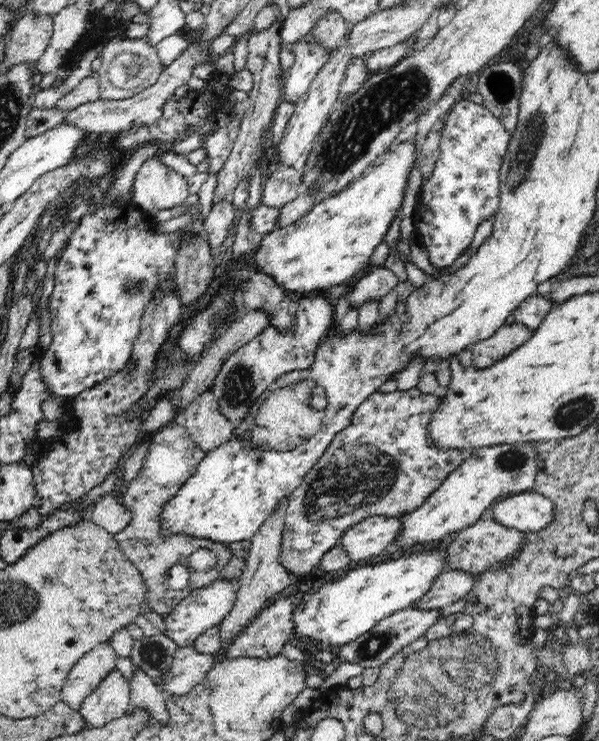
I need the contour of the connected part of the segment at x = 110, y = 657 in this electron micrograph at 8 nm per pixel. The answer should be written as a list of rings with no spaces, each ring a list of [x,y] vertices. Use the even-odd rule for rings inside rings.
[[[110,641],[96,645],[68,671],[64,686],[62,687],[61,700],[72,710],[79,710],[80,704],[100,684],[107,674],[115,669],[116,653]]]

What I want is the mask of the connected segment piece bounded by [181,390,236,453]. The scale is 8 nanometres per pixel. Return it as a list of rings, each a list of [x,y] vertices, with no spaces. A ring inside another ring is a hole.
[[[209,390],[188,404],[181,422],[191,442],[206,453],[228,442],[236,428],[219,410],[216,397]]]

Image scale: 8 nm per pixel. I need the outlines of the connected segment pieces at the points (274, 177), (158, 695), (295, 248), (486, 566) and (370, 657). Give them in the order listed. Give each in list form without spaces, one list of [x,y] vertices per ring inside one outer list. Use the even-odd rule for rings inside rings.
[[[299,166],[278,168],[267,173],[263,182],[261,204],[274,208],[292,202],[298,196],[302,173]]]
[[[136,666],[134,669],[129,689],[132,707],[147,708],[156,721],[160,721],[162,725],[167,723],[167,696],[142,668]]]
[[[406,140],[389,149],[384,153],[384,160],[378,166],[373,167],[366,176],[359,177],[349,183],[345,189],[322,198],[297,222],[266,233],[256,252],[252,256],[248,256],[248,261],[254,263],[260,271],[274,277],[274,281],[285,292],[291,291],[294,294],[299,292],[300,296],[306,296],[314,290],[338,286],[352,278],[366,264],[369,265],[370,256],[374,254],[376,246],[384,240],[384,236],[404,200],[406,182],[416,164],[418,150],[413,145],[414,141]]]
[[[478,519],[474,524],[459,530],[455,540],[450,542],[446,550],[446,570],[467,572],[477,575],[482,571],[504,566],[514,560],[525,541],[522,531],[502,526],[494,519]]]
[[[414,606],[408,607],[383,618],[376,626],[366,631],[366,634],[358,636],[352,642],[339,646],[335,654],[336,656],[342,656],[348,662],[360,664],[363,667],[361,675],[363,686],[372,686],[378,678],[378,668],[386,664],[394,654],[398,654],[407,644],[424,635],[426,630],[439,619],[438,610],[420,610]]]

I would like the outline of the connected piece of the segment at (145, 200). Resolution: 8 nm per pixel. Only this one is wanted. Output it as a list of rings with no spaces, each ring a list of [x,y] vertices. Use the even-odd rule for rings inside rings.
[[[159,154],[141,164],[132,186],[134,197],[131,202],[146,214],[184,204],[190,195],[186,176],[168,168]]]

